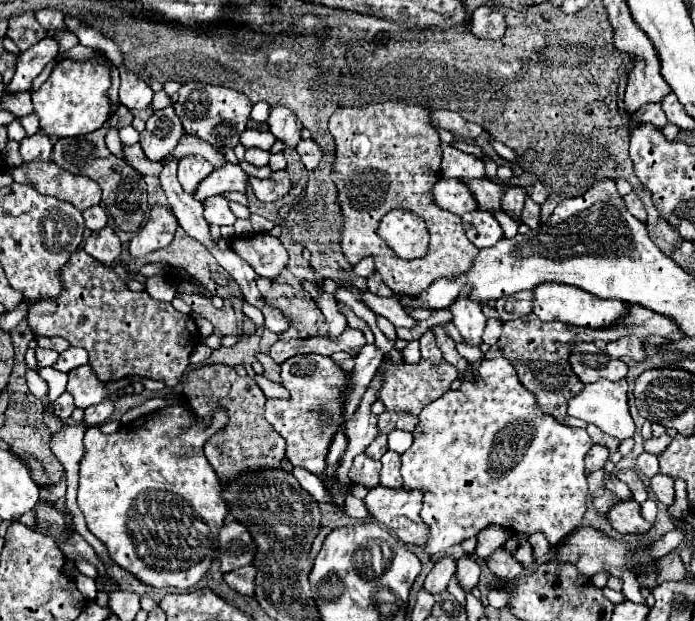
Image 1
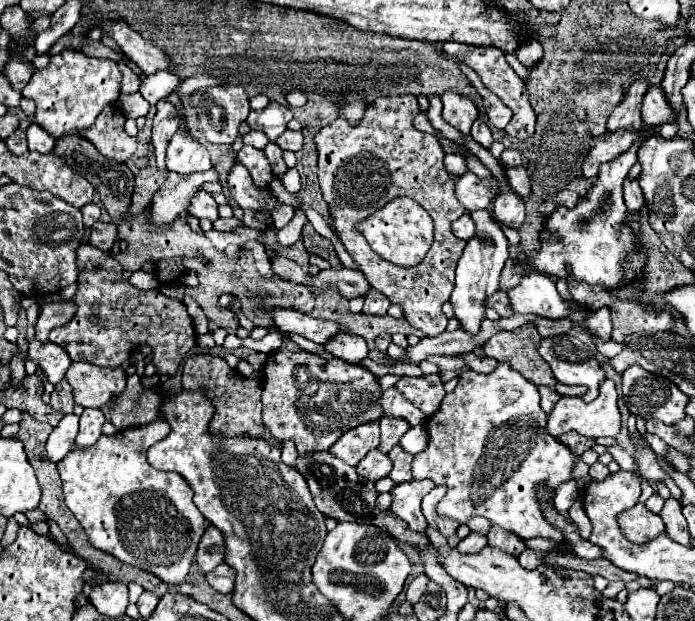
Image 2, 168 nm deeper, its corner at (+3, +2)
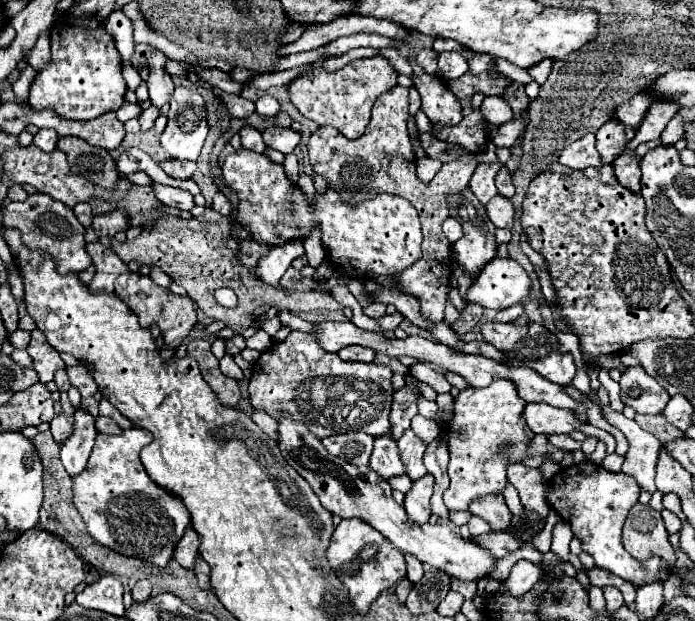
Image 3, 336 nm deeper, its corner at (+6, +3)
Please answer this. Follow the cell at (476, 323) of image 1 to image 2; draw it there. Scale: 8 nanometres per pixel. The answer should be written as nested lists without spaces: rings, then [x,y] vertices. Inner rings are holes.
[[[470,210],[470,218],[476,224],[476,234],[466,242],[466,248],[456,266],[456,286],[450,296],[454,314],[462,328],[470,334],[478,334],[480,322],[484,320],[484,300],[500,288],[500,274],[508,260],[508,240],[488,210]]]

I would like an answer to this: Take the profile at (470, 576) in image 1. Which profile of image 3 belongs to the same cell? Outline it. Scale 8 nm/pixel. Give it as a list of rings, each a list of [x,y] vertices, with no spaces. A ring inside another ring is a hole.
[[[475,515],[469,519],[467,527],[471,531],[471,537],[481,537],[481,535],[487,535],[491,531],[491,527],[481,517],[475,517]]]

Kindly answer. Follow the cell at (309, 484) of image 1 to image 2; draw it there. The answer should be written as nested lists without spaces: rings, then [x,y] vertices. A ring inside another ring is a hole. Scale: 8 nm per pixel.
[[[282,440],[282,462],[286,462],[288,466],[296,466],[296,458],[298,458],[298,452],[294,442]]]

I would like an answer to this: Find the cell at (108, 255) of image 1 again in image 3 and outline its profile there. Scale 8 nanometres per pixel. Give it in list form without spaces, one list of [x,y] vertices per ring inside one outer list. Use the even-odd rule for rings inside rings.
[[[113,211],[107,215],[97,215],[93,217],[93,229],[97,233],[97,237],[113,237],[115,233],[127,229],[127,215],[123,215],[123,211]]]

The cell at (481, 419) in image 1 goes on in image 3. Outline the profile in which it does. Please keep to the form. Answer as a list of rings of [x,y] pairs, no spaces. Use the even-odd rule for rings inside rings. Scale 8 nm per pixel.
[[[499,379],[491,383],[489,387],[467,387],[459,391],[454,398],[454,409],[451,421],[443,427],[443,435],[447,437],[449,445],[449,479],[451,485],[447,487],[443,501],[449,511],[467,511],[469,505],[485,495],[503,495],[509,479],[507,479],[507,467],[521,463],[523,459],[529,459],[529,441],[535,437],[531,429],[527,429],[527,423],[523,423],[523,405],[527,405],[523,399],[519,399],[519,393],[515,389],[513,381]]]

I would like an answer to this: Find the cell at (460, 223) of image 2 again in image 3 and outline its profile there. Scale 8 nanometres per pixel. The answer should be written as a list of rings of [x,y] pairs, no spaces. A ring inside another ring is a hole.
[[[449,217],[449,219],[443,223],[443,233],[447,235],[447,239],[449,239],[451,243],[455,243],[455,241],[463,235],[461,223],[459,223],[459,221],[455,221],[453,217]]]

